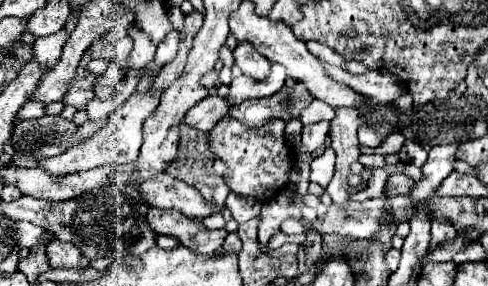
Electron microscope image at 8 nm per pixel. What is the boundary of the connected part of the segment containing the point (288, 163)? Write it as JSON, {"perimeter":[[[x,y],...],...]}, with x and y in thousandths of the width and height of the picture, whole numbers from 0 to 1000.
{"perimeter":[[[457,409],[428,465],[428,514],[441,556],[465,577],[457,612],[473,668],[498,689],[523,689],[527,703],[559,696],[592,640],[592,605],[600,591],[596,514],[584,486],[584,423],[551,423],[539,444],[506,444],[477,409]]]}

